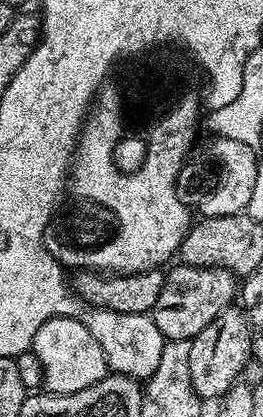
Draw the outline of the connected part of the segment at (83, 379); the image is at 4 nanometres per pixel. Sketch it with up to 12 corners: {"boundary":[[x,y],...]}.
{"boundary":[[81,320],[42,322],[30,350],[43,387],[74,394],[110,372]]}

